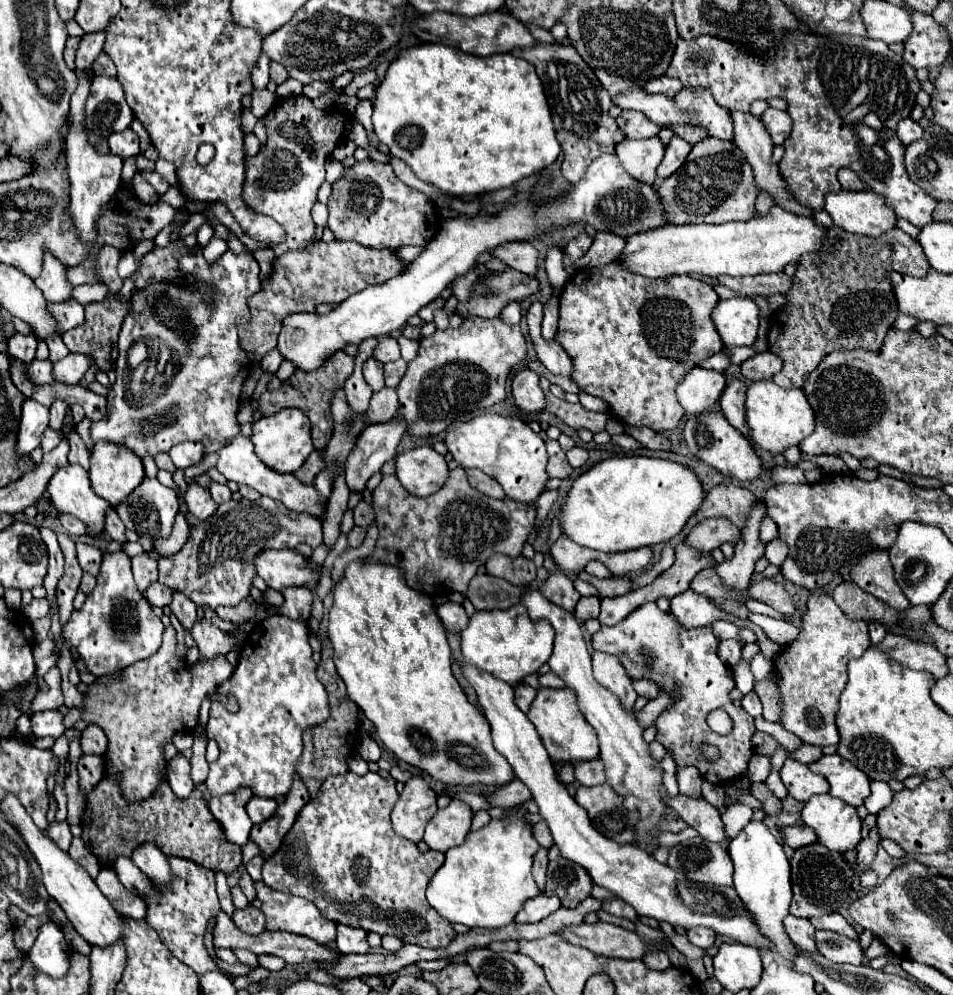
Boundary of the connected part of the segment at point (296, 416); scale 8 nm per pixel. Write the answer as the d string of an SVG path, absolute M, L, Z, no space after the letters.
M282 409L276 415L262 417L252 423L252 443L256 455L276 473L294 473L312 453L312 439L310 439L310 421L300 409Z

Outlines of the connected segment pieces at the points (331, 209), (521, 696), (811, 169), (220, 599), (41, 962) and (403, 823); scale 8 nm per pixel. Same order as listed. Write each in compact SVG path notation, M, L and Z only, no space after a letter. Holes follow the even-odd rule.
M364 159L364 161L354 163L352 167L346 167L344 175L332 185L332 193L328 199L328 213L330 213L328 227L332 229L336 239L340 239L340 241L352 239L364 247L372 247L372 249L388 247L393 251L399 247L404 247L404 245L426 245L426 243L430 243L436 235L438 221L440 221L436 205L426 195L422 195L420 191L402 183L394 175L390 163L378 163L372 159Z
M518 683L514 689L516 689L516 705L518 705L518 709L528 713L528 709L530 709L534 697L536 697L536 689L532 689L530 685L524 685L524 683Z
M786 31L784 39L776 45L776 53L760 57L742 49L738 43L710 35L698 35L688 41L680 37L666 75L678 77L686 89L710 89L716 103L728 111L747 113L754 99L786 99L792 133L782 143L784 157L780 159L780 173L802 205L822 211L824 195L842 189L836 179L838 169L850 167L872 191L886 197L898 217L908 219L918 227L932 223L936 199L908 179L902 159L904 145L896 137L898 121L908 117L916 105L920 81L916 79L916 69L900 55L892 53L886 43L854 35ZM870 111L876 111L878 117L886 117L878 137L890 159L858 159L852 121L860 121Z
M260 497L256 501L240 499L240 501L226 501L218 505L216 513L206 521L192 517L186 513L186 521L194 521L188 541L182 549L174 555L160 555L156 549L150 549L150 557L158 561L158 581L166 587L184 593L196 607L200 609L216 609L220 605L238 605L244 597L250 595L252 579L256 575L256 567L252 569L226 569L232 567L234 559L246 549L252 533L252 561L258 553L266 549L282 549L282 547L296 547L298 543L308 543L316 549L322 543L322 523L306 513L296 513L280 505L270 497Z
M50 921L40 927L32 949L26 953L26 959L32 963L34 975L44 973L48 977L60 979L68 973L70 949L56 923Z
M412 777L406 781L404 791L392 811L394 831L400 837L418 843L422 841L424 829L436 811L436 793L422 777Z

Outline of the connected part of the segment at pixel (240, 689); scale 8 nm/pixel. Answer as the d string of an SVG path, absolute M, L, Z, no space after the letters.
M272 615L258 623L252 633L248 633L238 667L232 677L224 681L218 691L222 695L234 693L238 699L240 711L228 713L220 701L212 701L210 719L208 719L208 739L214 739L220 747L218 761L210 763L210 775L206 787L210 795L234 793L238 787L252 787L254 795L274 799L286 795L292 787L292 775L296 771L296 761L302 753L302 733L304 729L318 725L328 719L328 693L316 677L316 663L312 659L312 647L308 643L308 627L300 621L288 621L288 617Z

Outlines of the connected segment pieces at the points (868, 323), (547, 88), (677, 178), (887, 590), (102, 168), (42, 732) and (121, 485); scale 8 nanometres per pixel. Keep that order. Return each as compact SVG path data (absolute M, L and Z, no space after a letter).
M828 227L826 239L832 249L820 249L816 253L804 253L798 261L798 269L794 275L794 283L786 293L786 305L778 311L770 313L768 317L768 351L776 353L782 359L782 371L776 373L772 379L780 387L804 387L806 375L810 375L818 363L832 351L838 349L868 349L878 351L882 341L892 327L894 319L898 317L898 307L894 293L890 289L888 273L892 271L908 271L908 275L926 275L930 263L926 261L920 243L900 229L892 229L878 239L860 237L848 233L840 227Z
M536 43L534 47L528 49L514 49L512 55L522 57L536 67L536 73L544 85L544 93L550 105L556 137L564 153L562 175L570 185L574 185L584 177L586 167L598 155L614 153L614 147L624 139L624 133L618 129L616 119L608 115L608 109L612 107L610 95L596 79L594 71L576 53L574 47Z
M704 139L696 143L686 157L684 165L656 185L656 193L664 205L664 217L668 223L726 223L748 221L756 215L756 187L752 171L744 161L744 155L734 143Z
M874 549L864 555L860 563L850 569L852 581L878 597L880 601L892 605L894 609L908 609L908 599L900 593L900 587L894 581L894 569L888 559L888 549Z
M78 71L78 89L72 95L70 101L70 133L66 137L66 157L68 157L68 175L72 183L70 191L70 211L74 217L76 231L84 243L92 243L96 237L96 217L102 213L102 205L110 201L110 197L120 187L120 171L122 171L122 159L108 153L100 155L94 153L94 147L88 143L86 131L84 131L84 105L90 89L90 75L86 71Z
M40 711L40 713L34 713L30 717L30 721L32 721L32 733L36 737L46 737L46 735L60 737L66 731L62 719L64 717L62 717L60 711Z
M96 441L90 453L90 483L92 489L116 507L144 479L142 459L130 449Z

